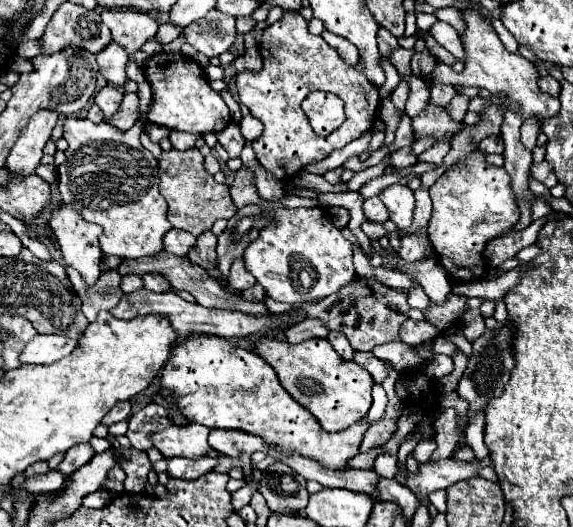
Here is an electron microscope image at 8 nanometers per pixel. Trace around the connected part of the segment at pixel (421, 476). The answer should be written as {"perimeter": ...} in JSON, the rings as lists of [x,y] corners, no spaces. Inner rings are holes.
{"perimeter":[[[453,458],[441,460],[441,462],[425,462],[419,464],[417,474],[409,472],[407,466],[403,470],[397,470],[395,480],[407,486],[419,500],[419,504],[429,506],[429,494],[439,488],[449,488],[457,480],[463,478],[473,478],[477,476],[477,466],[475,464],[463,464]]]}

